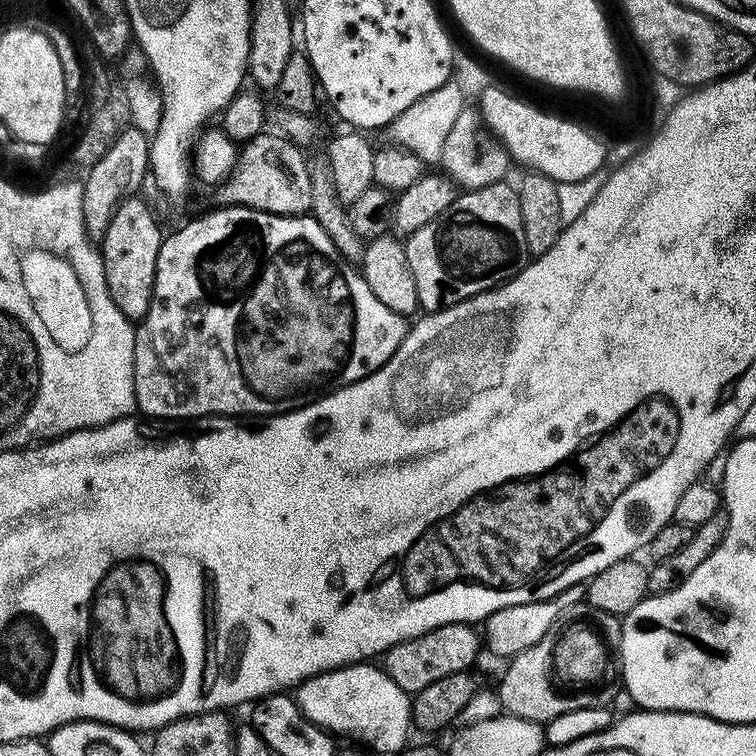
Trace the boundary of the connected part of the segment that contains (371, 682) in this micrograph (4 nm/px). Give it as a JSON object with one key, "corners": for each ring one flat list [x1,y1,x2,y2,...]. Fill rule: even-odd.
{"corners":[[372,662,347,664,345,668,334,668,331,672,312,676,295,689,294,699,300,708,300,713,310,722,323,728,325,732,335,734,337,737,349,736,352,739,349,741,359,742,365,749,368,747,376,752,396,754,409,743,408,728,413,727,412,701,409,693,404,692,398,686,398,682,394,682,394,678,384,673,383,667,376,665,375,668,374,665,375,663]]}

